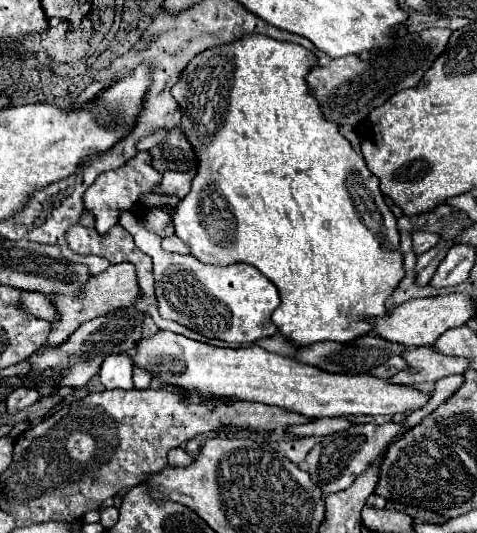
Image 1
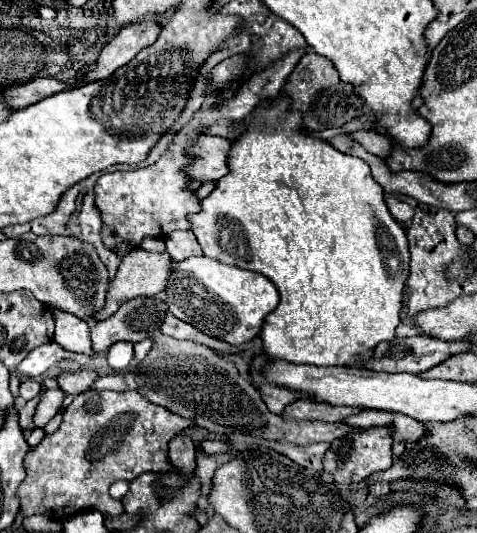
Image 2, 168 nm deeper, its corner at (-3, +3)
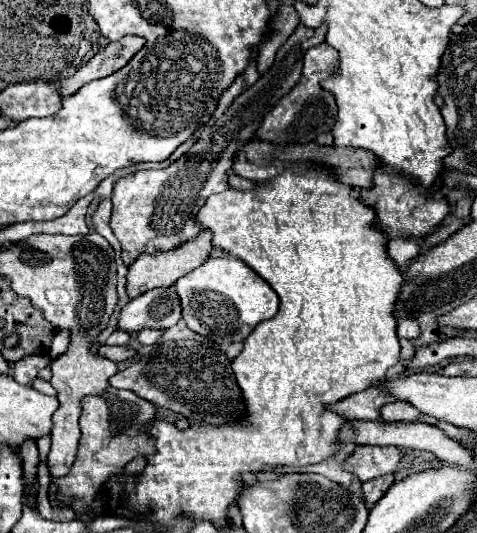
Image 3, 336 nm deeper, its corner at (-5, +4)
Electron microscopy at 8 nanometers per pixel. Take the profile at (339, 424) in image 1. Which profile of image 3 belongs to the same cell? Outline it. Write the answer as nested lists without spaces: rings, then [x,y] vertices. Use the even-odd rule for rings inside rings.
[[[392,402],[392,404],[386,404],[380,412],[382,412],[382,418],[386,422],[412,422],[412,420],[416,420],[420,416],[420,410],[414,408],[408,402]]]

